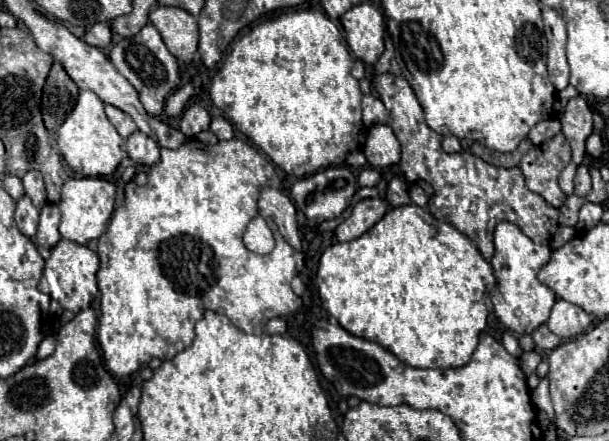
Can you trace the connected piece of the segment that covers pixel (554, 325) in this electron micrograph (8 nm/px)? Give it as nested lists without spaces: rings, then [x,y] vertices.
[[[563,299],[555,301],[551,309],[551,317],[547,321],[547,327],[561,339],[571,339],[575,335],[581,335],[589,325],[591,325],[591,317],[581,307]]]

